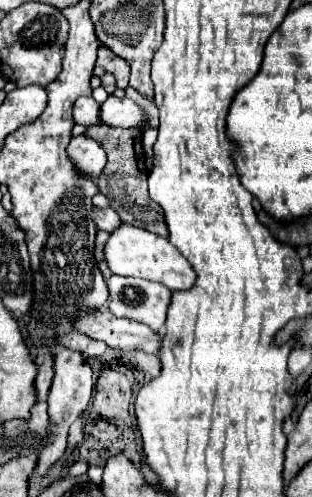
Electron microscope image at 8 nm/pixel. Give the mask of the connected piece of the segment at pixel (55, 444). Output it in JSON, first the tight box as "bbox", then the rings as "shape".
{"bbox":[35,348,93,476],"shape":[[[63,348],[61,352],[55,354],[55,376],[53,376],[53,384],[51,384],[51,390],[49,390],[49,416],[53,420],[51,422],[51,432],[49,432],[51,444],[47,448],[41,448],[39,464],[35,468],[35,474],[43,476],[49,470],[49,466],[53,462],[57,462],[65,454],[65,448],[67,448],[67,430],[69,430],[71,422],[79,414],[85,412],[85,408],[89,404],[89,398],[91,398],[91,390],[93,390],[91,376],[93,376],[93,370],[85,362],[81,352],[73,352],[73,350]]]}

